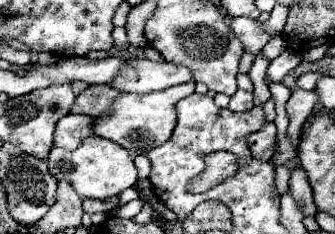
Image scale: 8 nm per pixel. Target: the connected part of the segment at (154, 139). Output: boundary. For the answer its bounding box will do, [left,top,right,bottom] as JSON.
[93,83,195,155]

